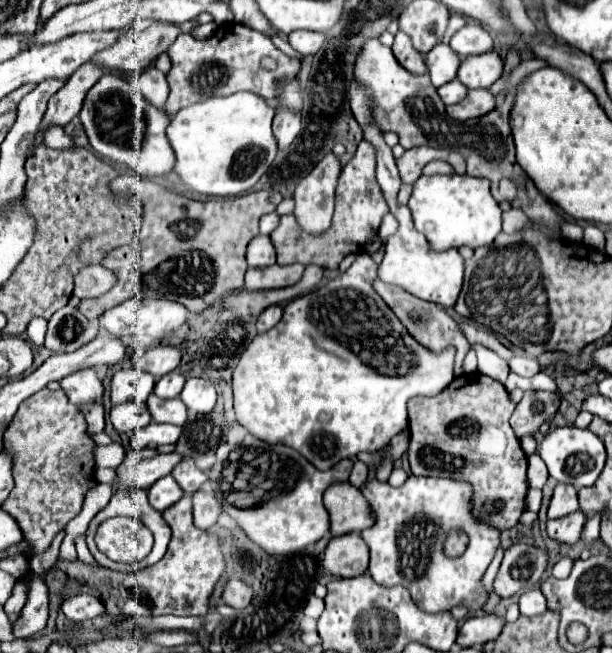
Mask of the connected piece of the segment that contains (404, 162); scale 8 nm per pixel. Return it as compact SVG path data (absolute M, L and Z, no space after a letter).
M410 148L402 154L402 158L396 160L398 164L398 170L400 170L400 176L402 176L402 182L406 184L414 184L420 174L422 174L422 168L432 162L432 160L444 160L448 164L452 164L452 168L458 172L458 174L464 174L466 172L466 164L464 164L464 156L460 156L460 152L452 152L452 150L446 150L446 148Z

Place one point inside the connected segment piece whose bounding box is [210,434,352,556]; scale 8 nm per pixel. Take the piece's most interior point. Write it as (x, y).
(276, 499)

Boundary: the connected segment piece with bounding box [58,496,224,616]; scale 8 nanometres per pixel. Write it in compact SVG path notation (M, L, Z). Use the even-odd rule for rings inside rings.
M182 498L174 506L162 512L164 520L172 528L172 540L164 560L154 566L148 566L138 572L122 574L108 568L86 566L80 560L76 562L58 562L66 574L74 574L74 580L96 588L104 596L106 612L112 616L202 616L208 612L208 598L214 590L214 584L224 572L224 558L218 546L218 538L198 530L192 522L192 500ZM122 600L122 610L120 610Z

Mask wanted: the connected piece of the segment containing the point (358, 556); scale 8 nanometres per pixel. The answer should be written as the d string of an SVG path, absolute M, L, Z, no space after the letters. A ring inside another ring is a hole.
M342 534L328 542L324 568L336 578L354 578L368 570L368 546L360 534Z

